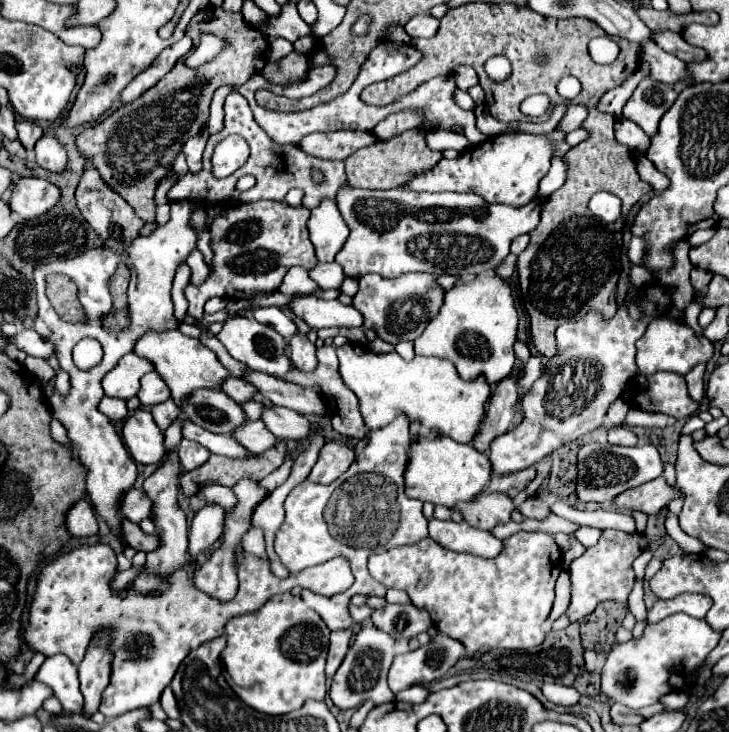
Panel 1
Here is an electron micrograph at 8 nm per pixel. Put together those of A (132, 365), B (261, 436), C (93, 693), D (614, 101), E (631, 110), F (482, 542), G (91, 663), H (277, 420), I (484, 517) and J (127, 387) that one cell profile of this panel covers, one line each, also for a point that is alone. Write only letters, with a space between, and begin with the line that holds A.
A J
B
C G
D
E
F
H
I

